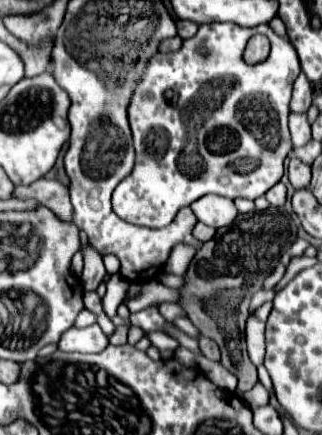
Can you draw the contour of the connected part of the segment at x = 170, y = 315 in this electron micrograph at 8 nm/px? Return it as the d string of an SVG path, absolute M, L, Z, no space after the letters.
M160 303L160 305L158 305L158 311L160 311L160 315L162 315L166 321L174 321L178 315L184 315L182 309L176 307L176 303Z

